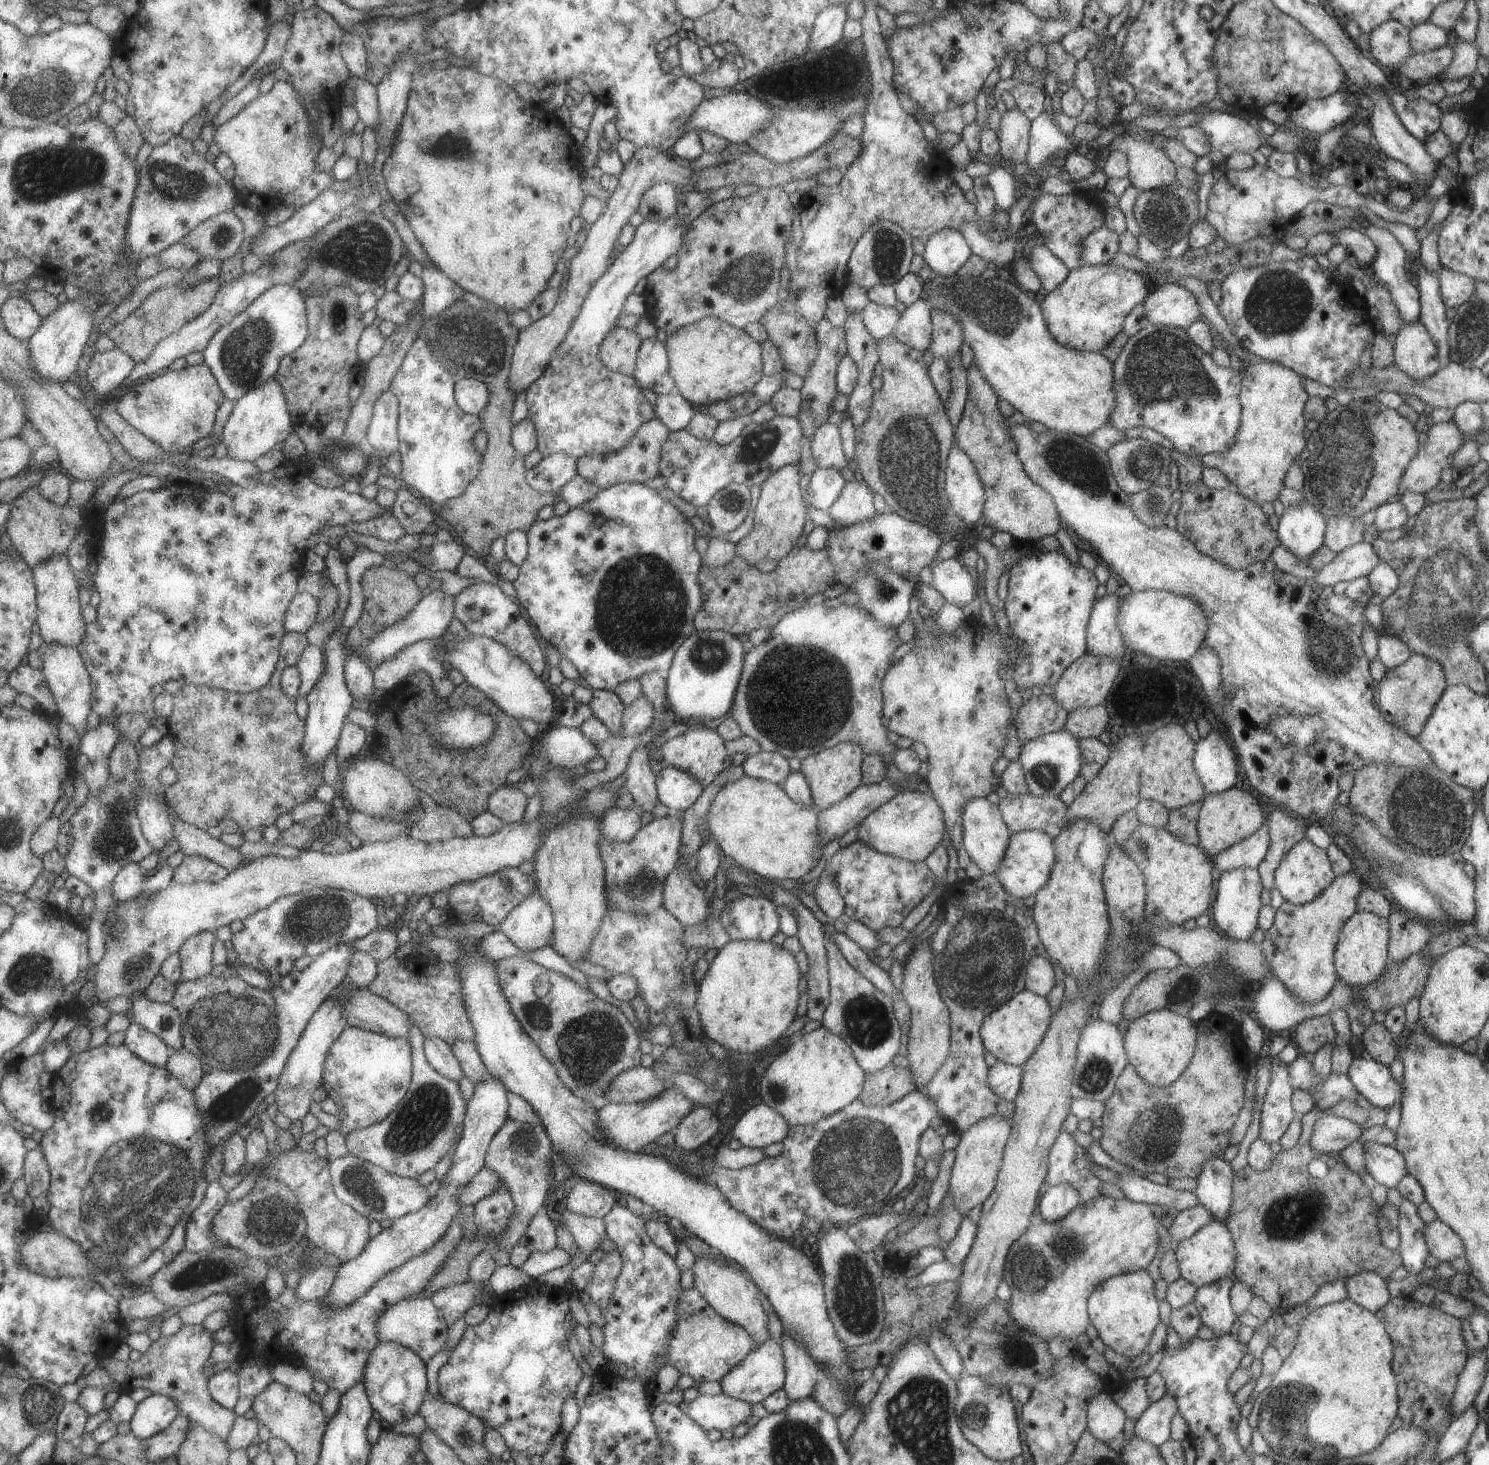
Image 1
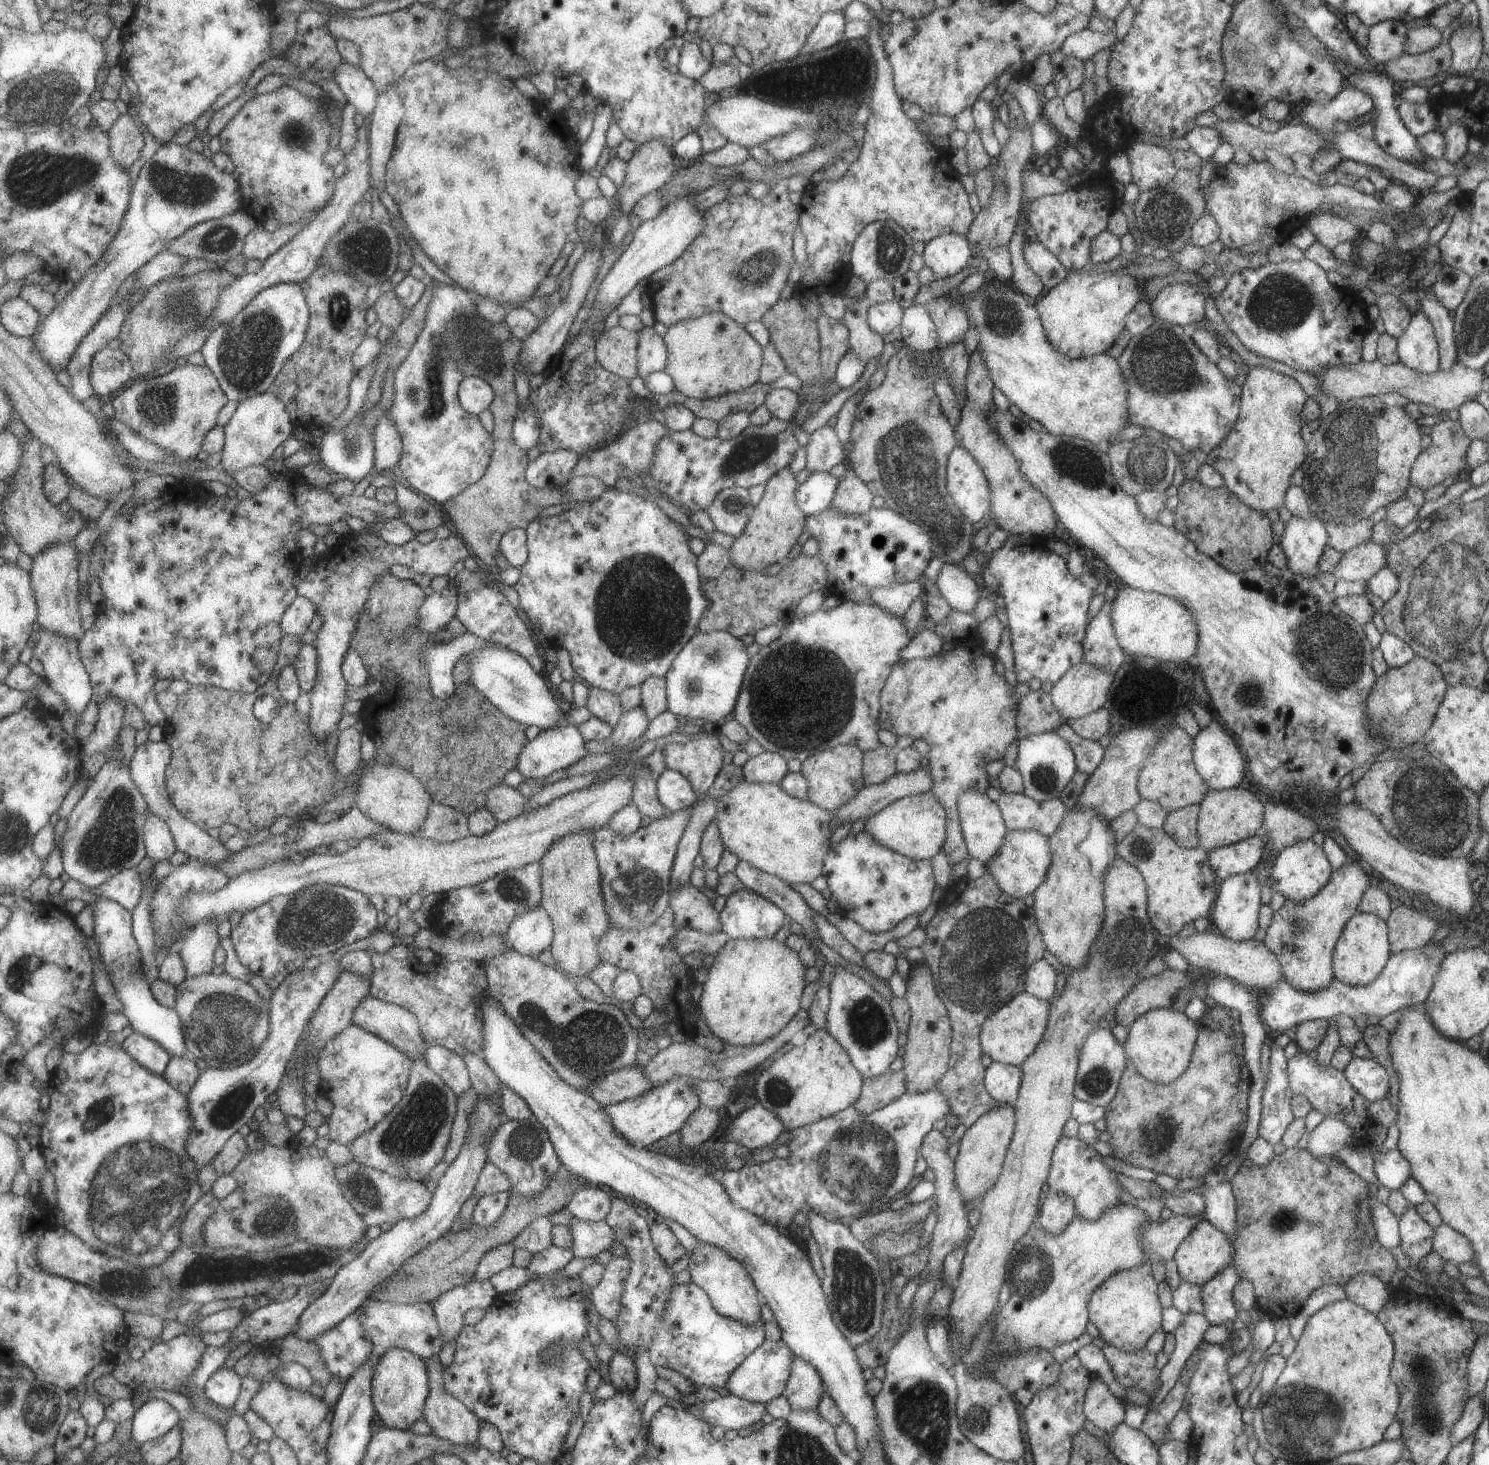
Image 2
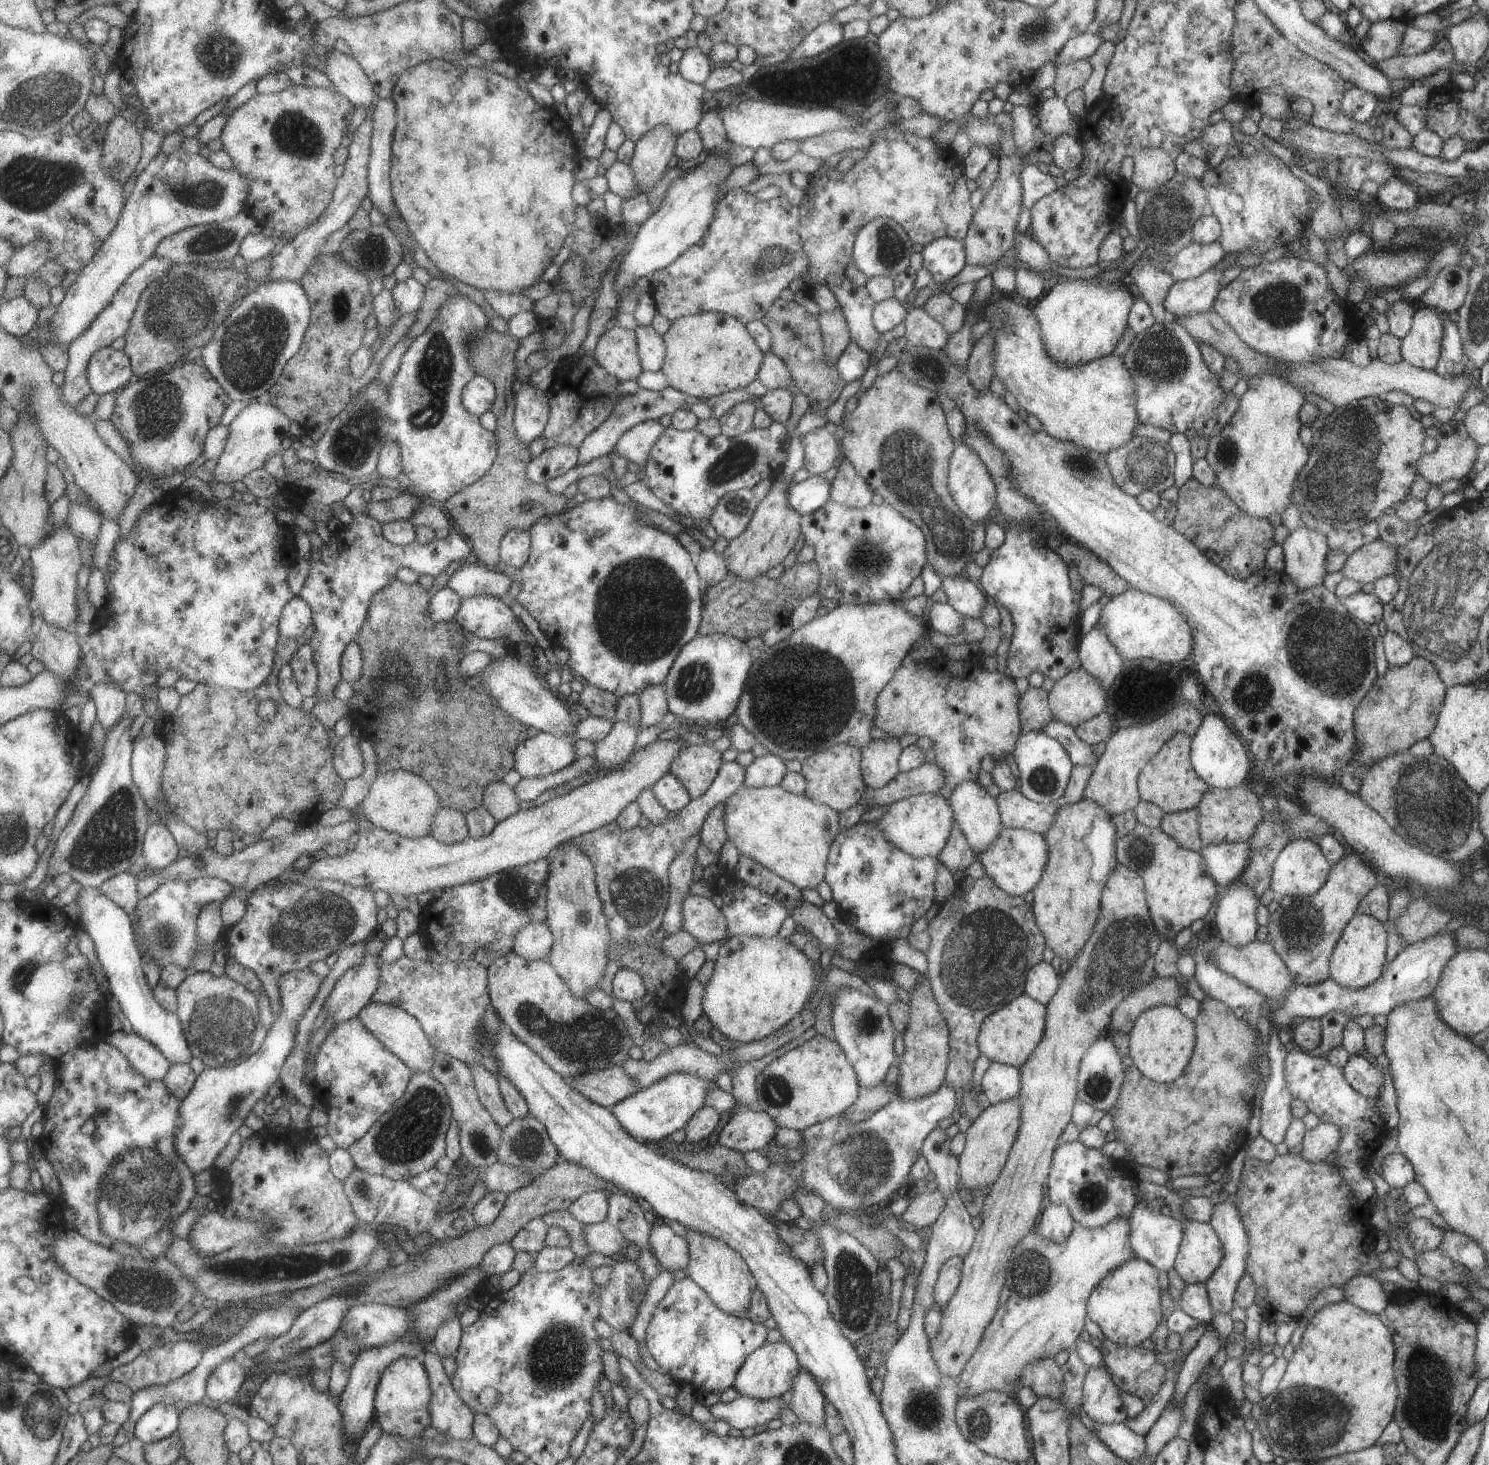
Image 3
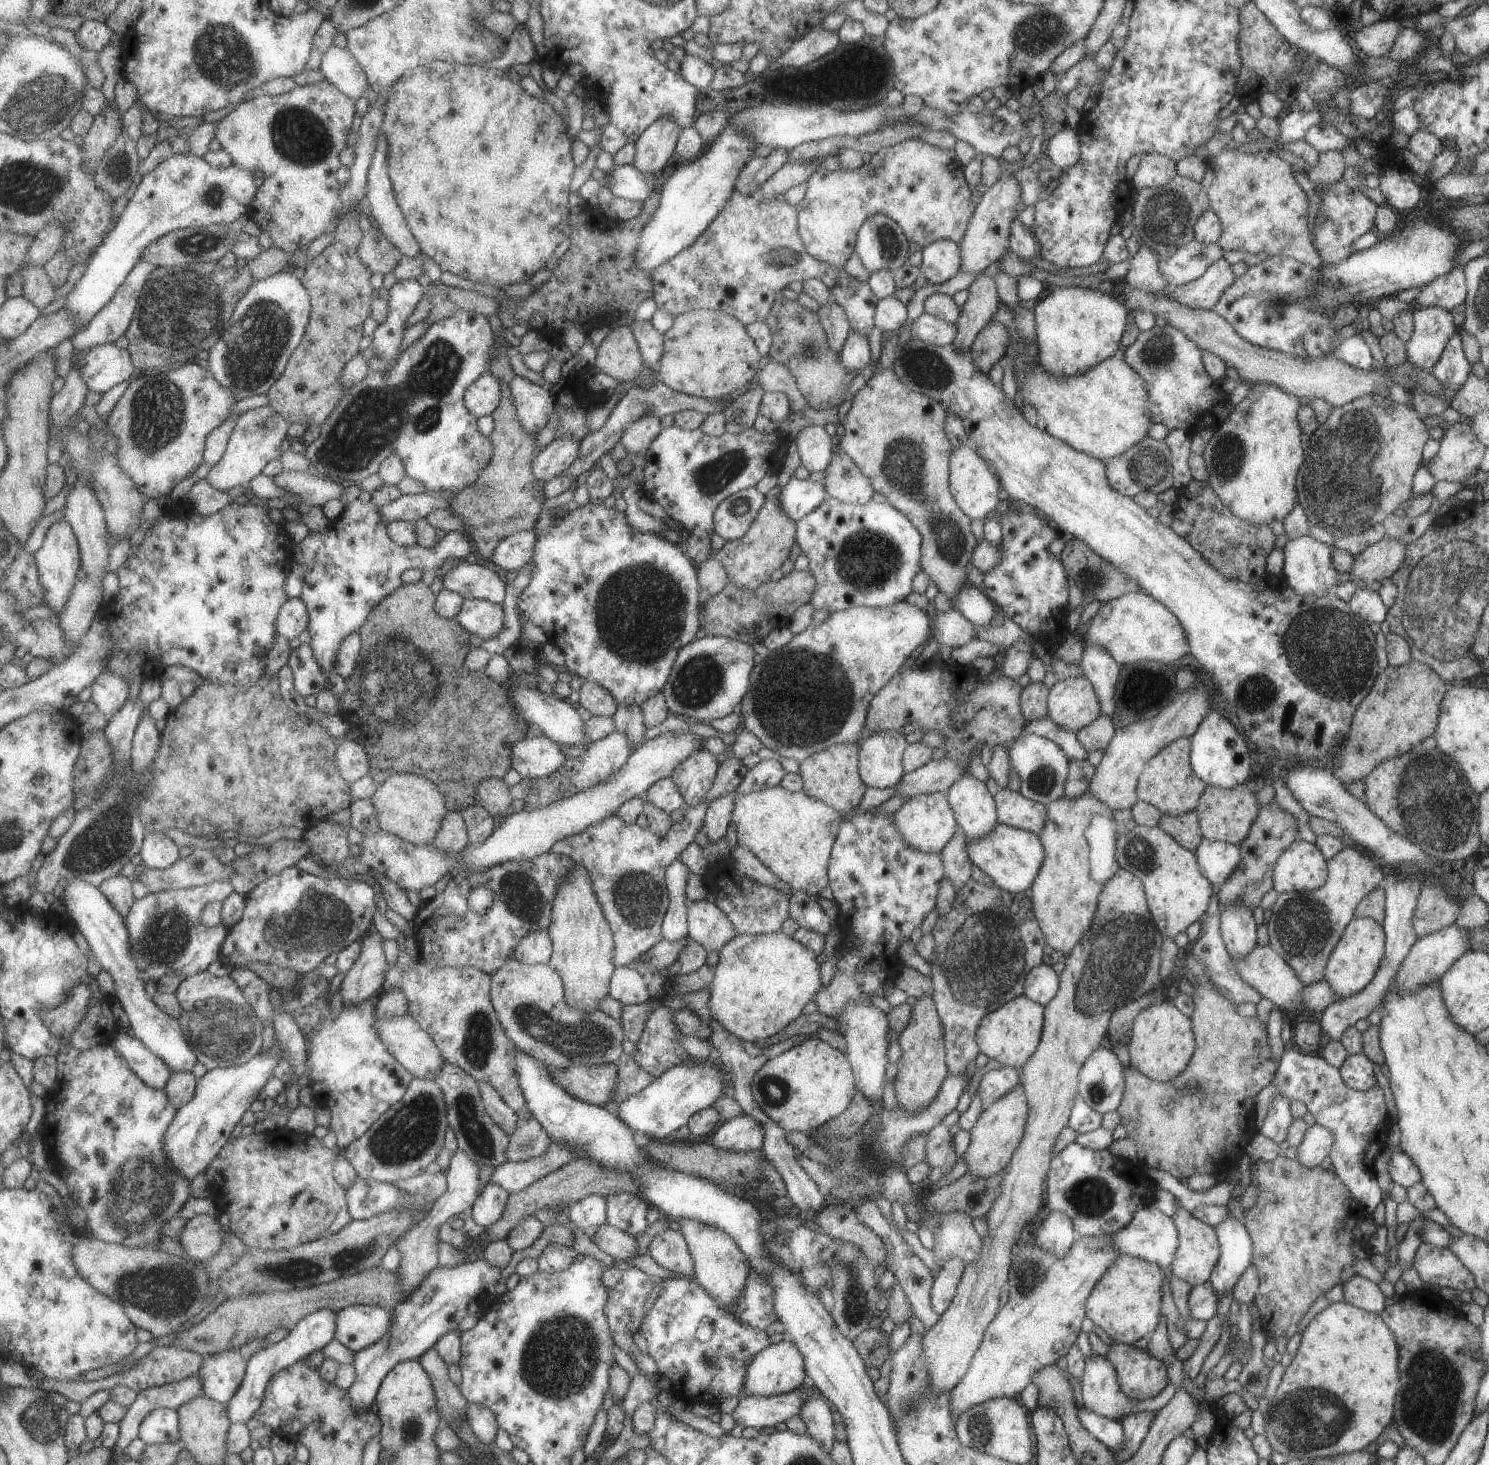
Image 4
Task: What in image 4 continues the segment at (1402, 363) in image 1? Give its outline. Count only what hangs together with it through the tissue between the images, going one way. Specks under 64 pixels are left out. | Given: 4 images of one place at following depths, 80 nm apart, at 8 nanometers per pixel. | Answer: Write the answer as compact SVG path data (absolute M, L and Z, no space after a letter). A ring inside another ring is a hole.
M1441 307L1412 310L1413 332L1404 343L1407 362L1417 369L1427 370L1436 363L1449 337L1459 330L1450 311Z

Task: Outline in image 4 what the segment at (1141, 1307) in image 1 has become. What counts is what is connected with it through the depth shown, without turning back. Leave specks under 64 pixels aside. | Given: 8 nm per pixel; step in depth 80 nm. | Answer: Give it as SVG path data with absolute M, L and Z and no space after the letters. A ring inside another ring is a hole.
M1117 1255L1091 1289L1084 1304L1085 1316L1094 1325L1102 1328L1115 1343L1133 1345L1139 1338L1147 1338L1150 1332L1157 1328L1159 1317L1162 1314L1159 1312L1159 1302L1164 1276L1164 1270L1158 1264L1131 1255Z

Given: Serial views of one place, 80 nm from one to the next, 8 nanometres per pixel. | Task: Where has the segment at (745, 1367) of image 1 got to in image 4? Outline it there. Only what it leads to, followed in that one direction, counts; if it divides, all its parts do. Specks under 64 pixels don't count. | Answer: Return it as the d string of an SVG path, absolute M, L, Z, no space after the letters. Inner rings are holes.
M786 1337L777 1344L769 1344L758 1352L748 1364L743 1386L749 1395L766 1397L799 1389L806 1377L799 1349Z

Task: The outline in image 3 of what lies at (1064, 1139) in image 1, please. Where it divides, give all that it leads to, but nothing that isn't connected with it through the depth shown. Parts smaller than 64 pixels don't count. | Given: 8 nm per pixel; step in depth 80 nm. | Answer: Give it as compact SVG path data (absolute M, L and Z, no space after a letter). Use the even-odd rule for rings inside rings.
M1079 1141L1058 1144L1052 1152L1047 1177L1047 1196L1051 1203L1063 1204L1077 1225L1094 1229L1109 1224L1113 1219L1129 1219L1138 1203L1133 1195L1135 1168L1127 1160L1107 1157L1099 1149L1090 1149Z

